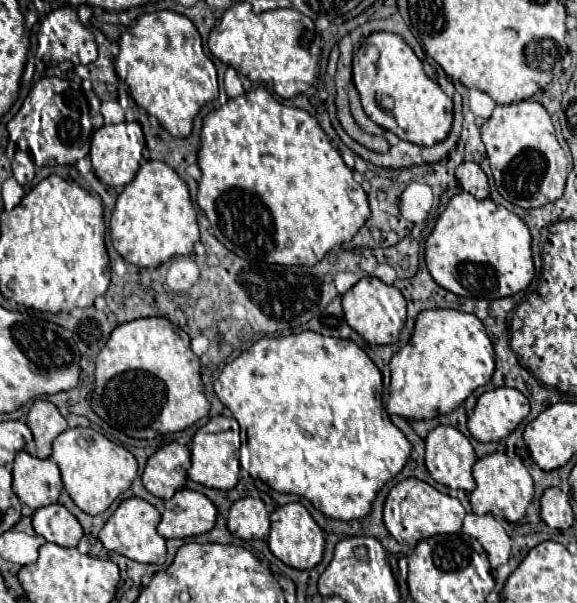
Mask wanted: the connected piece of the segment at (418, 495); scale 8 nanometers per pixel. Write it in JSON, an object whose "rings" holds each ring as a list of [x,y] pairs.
{"rings":[[[406,478],[398,482],[390,490],[384,504],[384,524],[388,532],[400,544],[408,544],[408,546],[416,546],[420,540],[426,540],[436,534],[458,534],[462,530],[464,516],[466,510],[458,498],[442,494],[418,478]]]}

